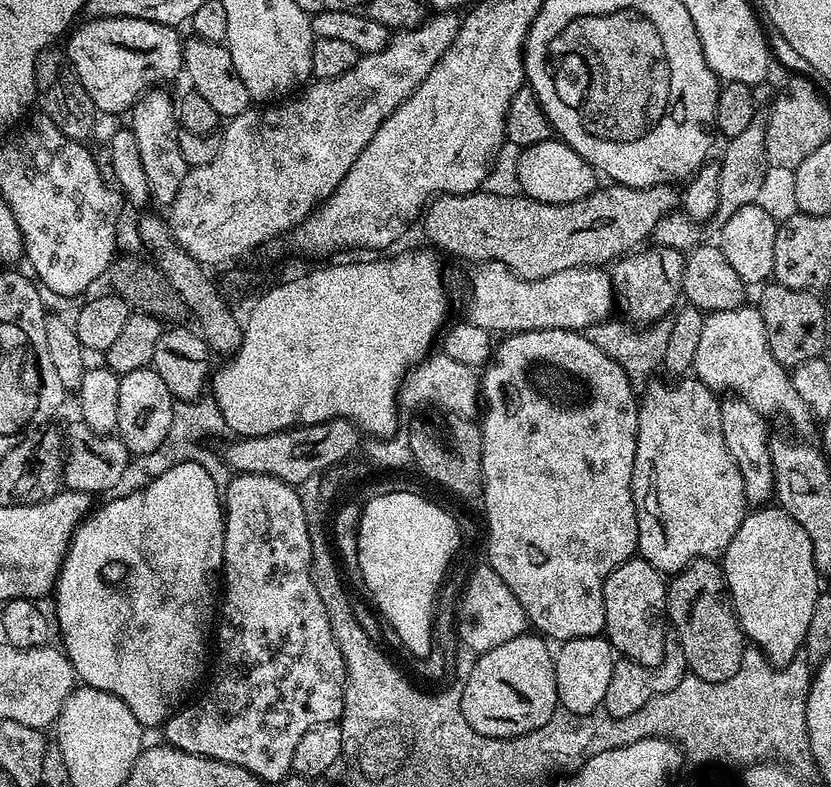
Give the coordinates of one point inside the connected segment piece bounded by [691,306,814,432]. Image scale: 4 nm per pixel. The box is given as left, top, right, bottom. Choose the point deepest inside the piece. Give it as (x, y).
(733, 357)

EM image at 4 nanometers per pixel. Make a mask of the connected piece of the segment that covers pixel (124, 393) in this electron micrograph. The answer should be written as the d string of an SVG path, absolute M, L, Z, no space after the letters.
M135 368L120 376L116 432L133 457L143 458L160 449L162 442L170 434L170 422L173 418L174 398L155 368Z

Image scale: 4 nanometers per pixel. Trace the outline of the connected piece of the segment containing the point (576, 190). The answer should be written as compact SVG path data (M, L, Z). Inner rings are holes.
M559 138L532 144L519 155L520 161L516 164L516 176L520 179L519 191L532 200L543 204L569 204L586 198L598 187L596 169L591 168L569 144Z

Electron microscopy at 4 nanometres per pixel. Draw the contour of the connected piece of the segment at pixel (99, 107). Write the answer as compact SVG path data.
M95 18L85 19L85 24L77 23L67 37L66 55L76 71L76 76L86 86L86 94L90 94L90 102L94 102L97 113L124 112L145 92L163 85L163 80L172 80L181 75L184 67L184 45L182 36L171 24L159 24L142 18Z

